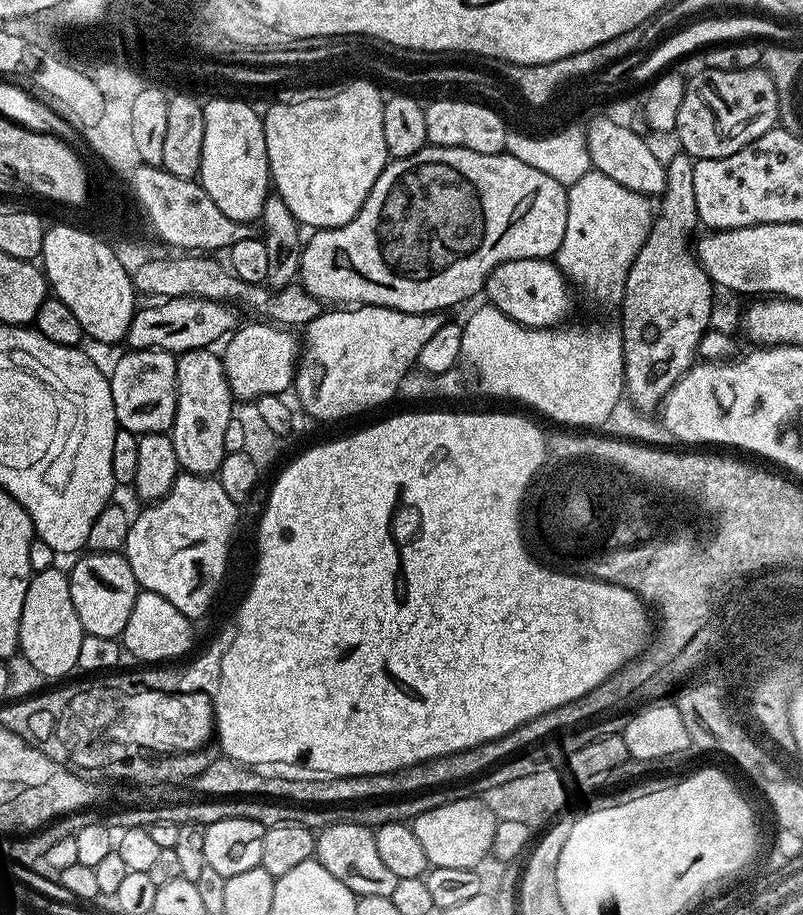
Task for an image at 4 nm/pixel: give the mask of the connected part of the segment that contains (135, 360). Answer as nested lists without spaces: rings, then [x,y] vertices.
[[[138,348],[135,350],[125,351],[125,356],[120,356],[113,366],[112,372],[110,368],[110,383],[112,385],[112,397],[114,398],[114,414],[119,427],[130,430],[137,434],[146,432],[168,432],[174,422],[174,414],[176,413],[176,356],[171,352],[159,352],[156,348]]]

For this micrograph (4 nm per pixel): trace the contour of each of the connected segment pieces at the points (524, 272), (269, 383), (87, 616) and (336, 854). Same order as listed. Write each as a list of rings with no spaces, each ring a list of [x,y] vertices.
[[[551,259],[502,262],[488,276],[484,292],[487,303],[501,316],[508,316],[526,328],[555,328],[563,325],[572,312],[572,292],[568,277],[560,273]]]
[[[271,322],[252,323],[256,324],[241,323],[227,337],[223,345],[224,352],[222,351],[228,389],[240,402],[252,402],[262,395],[279,396],[286,393],[286,390],[288,392],[293,387],[293,376],[296,374],[297,361],[302,349],[301,341],[295,340],[292,337],[295,335],[287,327]]]
[[[89,551],[84,555],[79,557],[81,560],[68,572],[70,598],[74,598],[74,610],[78,610],[78,618],[87,635],[115,640],[122,636],[134,609],[138,593],[134,570],[130,570],[128,560],[119,551]]]
[[[342,822],[334,826],[326,826],[316,832],[315,859],[319,860],[342,886],[361,896],[391,896],[394,894],[396,876],[383,864],[378,855],[376,836],[373,829],[367,824]]]

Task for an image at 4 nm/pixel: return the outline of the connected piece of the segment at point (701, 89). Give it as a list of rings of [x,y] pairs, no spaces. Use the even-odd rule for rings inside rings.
[[[763,66],[699,71],[687,77],[674,133],[675,139],[680,139],[679,147],[689,156],[696,160],[726,158],[777,127],[779,94],[774,78]]]

